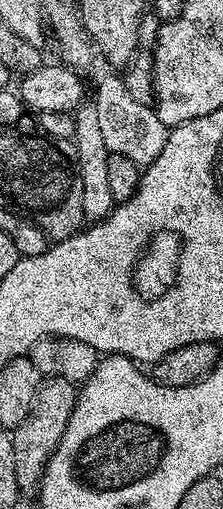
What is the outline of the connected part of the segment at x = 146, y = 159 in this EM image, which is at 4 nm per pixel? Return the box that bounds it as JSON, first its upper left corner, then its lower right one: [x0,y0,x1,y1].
[94,76,170,167]

